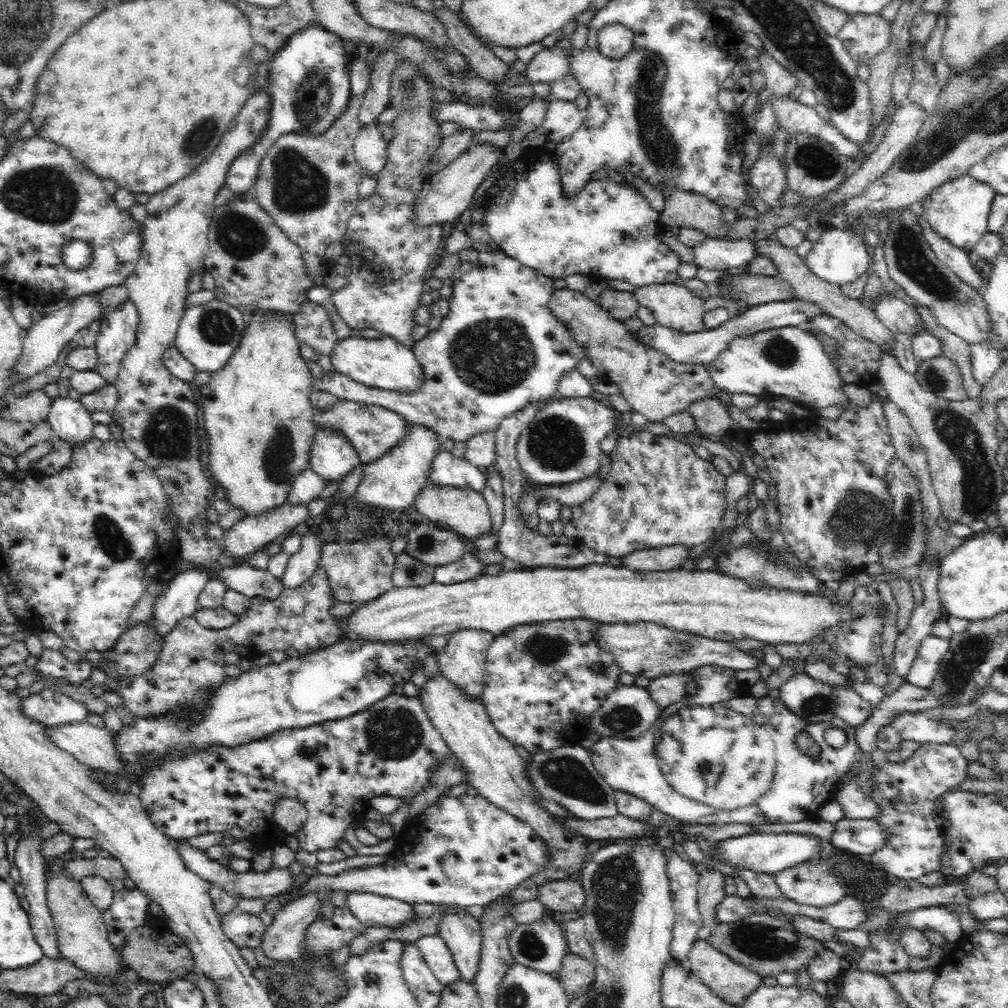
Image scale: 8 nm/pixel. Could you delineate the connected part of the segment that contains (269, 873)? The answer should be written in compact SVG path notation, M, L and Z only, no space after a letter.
M188 840L173 842L188 869L195 872L195 874L198 874L198 876L209 882L211 885L213 883L218 885L232 897L236 898L238 895L239 899L254 899L260 897L269 899L288 894L288 892L295 887L294 874L292 874L290 868L268 869L264 872L250 870L245 873L234 873L234 871L228 870L222 864L210 860L205 852L190 846Z

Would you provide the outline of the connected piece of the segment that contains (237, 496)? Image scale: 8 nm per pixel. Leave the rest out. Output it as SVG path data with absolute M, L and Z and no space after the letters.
M253 311L247 316L248 328L247 334L244 336L240 347L232 354L231 360L220 371L211 374L210 381L199 388L199 399L204 410L204 430L208 436L208 474L214 480L214 486L218 484L226 496L226 502L230 508L238 508L242 510L244 517L246 516L262 516L266 512L274 512L276 508L287 502L288 492L292 489L294 480L309 467L309 454L311 446L315 440L315 427L312 424L312 406L310 395L312 389L312 374L300 354L300 345L295 338L295 330L292 329L292 315L279 314L272 311L272 318L265 324L261 320L261 312Z

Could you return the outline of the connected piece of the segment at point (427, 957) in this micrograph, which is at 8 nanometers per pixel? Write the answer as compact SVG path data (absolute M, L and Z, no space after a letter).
M437 933L421 936L416 944L425 964L443 985L460 978L450 950Z

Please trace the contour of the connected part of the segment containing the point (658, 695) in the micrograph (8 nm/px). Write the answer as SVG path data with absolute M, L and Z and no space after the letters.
M688 672L669 674L652 679L648 684L650 697L663 709L674 702L680 702L694 687L694 675Z

